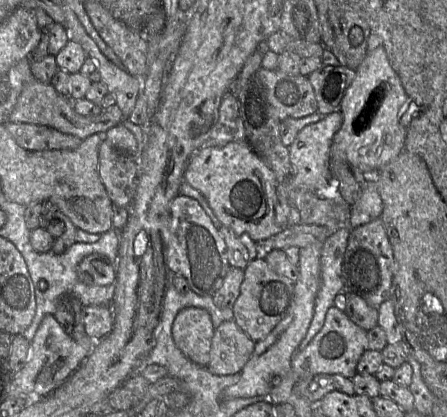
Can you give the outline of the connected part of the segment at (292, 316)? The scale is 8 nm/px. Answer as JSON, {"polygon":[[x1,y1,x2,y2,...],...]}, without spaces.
{"polygon":[[316,242,300,248,298,279,294,282,294,297,287,315,262,340,255,343,254,351,240,372,239,381,222,392,222,398,230,400,267,395,275,383,290,370,293,356,299,351,314,316,315,299,321,285,321,250,324,242]]}

